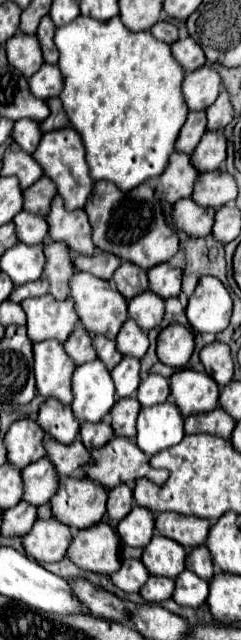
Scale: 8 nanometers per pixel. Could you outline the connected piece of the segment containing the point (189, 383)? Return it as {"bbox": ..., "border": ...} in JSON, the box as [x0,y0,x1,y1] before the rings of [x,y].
{"bbox":[169,368,219,416],"border":[[[191,368],[179,370],[169,378],[171,396],[183,416],[215,410],[219,404],[219,386],[207,372]]]}

